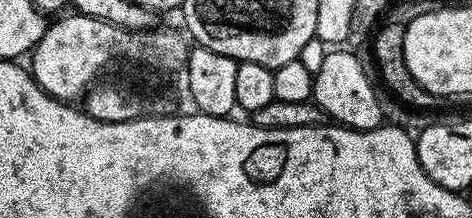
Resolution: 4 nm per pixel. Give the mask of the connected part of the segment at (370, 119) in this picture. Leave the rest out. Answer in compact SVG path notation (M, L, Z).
M334 48L322 58L322 63L316 66L314 75L314 97L319 108L335 123L348 126L351 130L375 130L383 125L382 102L362 67L358 54L346 48Z

